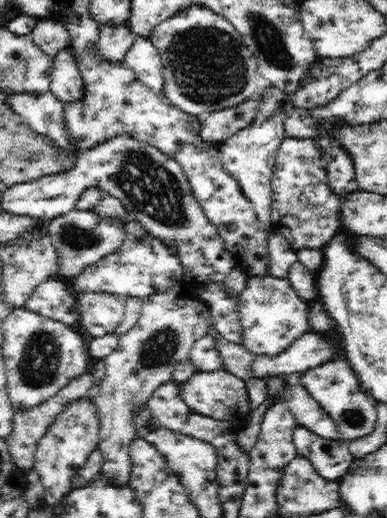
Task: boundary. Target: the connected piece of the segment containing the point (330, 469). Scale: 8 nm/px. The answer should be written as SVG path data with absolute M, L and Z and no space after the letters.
M296 426L293 441L300 456L310 460L316 473L330 481L338 482L354 460L346 440L330 440L306 427Z

